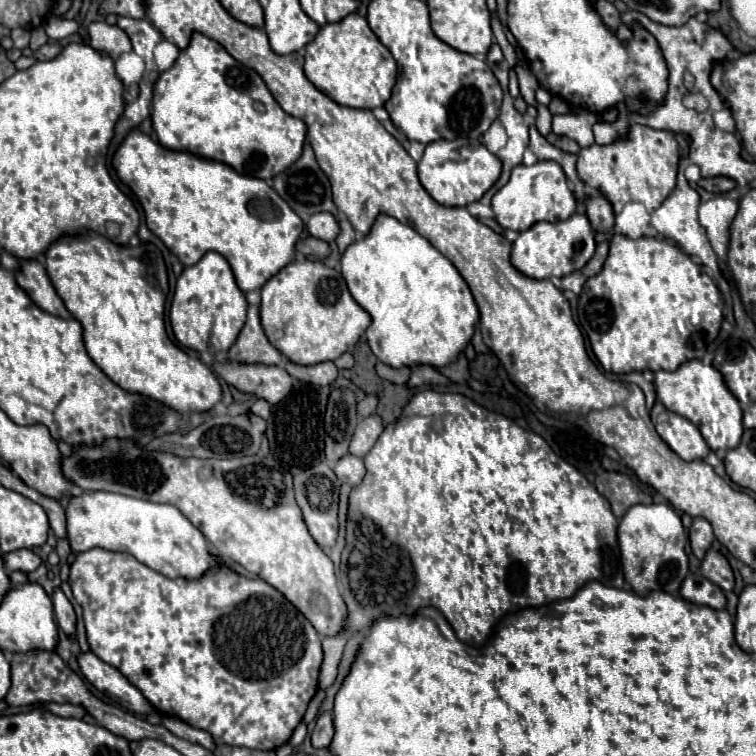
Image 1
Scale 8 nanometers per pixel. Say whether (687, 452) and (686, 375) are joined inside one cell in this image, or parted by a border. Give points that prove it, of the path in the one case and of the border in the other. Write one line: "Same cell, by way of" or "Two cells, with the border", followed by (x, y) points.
Two cells, with the border (659, 399), (667, 410), (687, 418), (687, 420), (690, 420), (697, 426), (710, 451)

